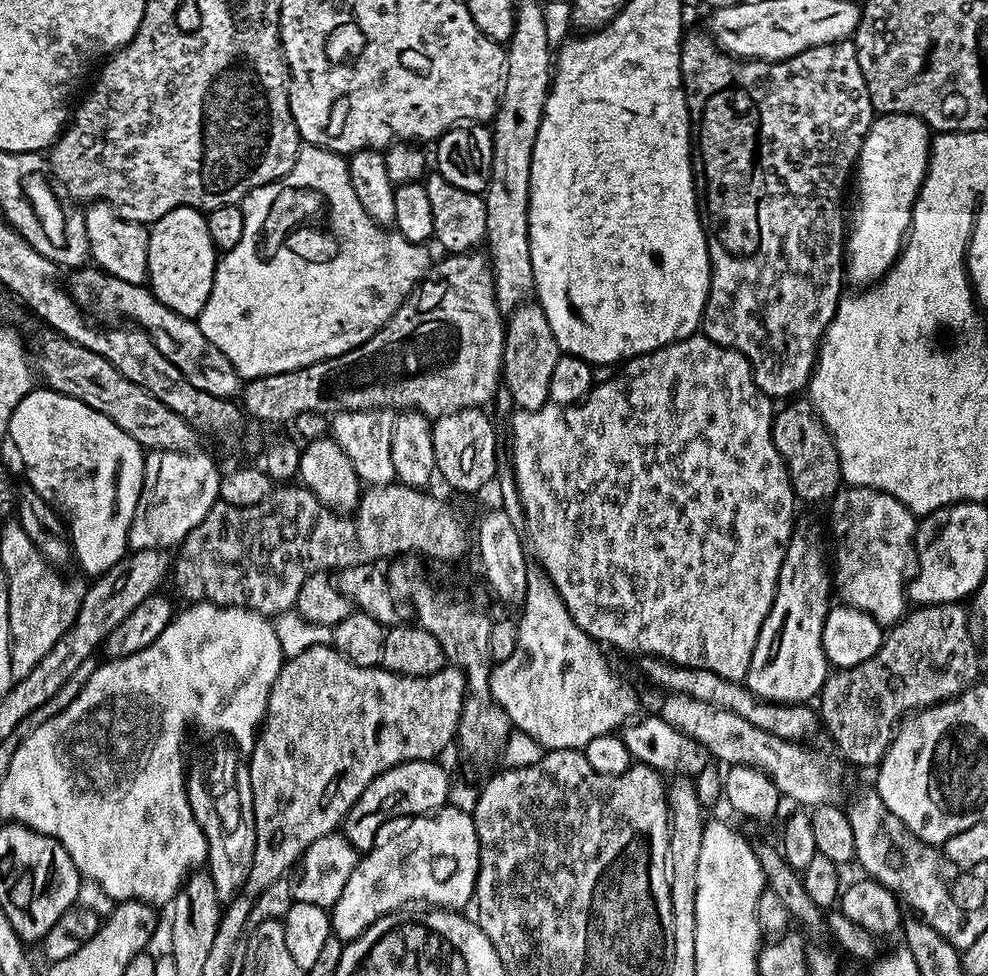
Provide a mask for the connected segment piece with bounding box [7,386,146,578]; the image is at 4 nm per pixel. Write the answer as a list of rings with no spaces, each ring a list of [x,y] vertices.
[[[47,386],[33,387],[26,398],[14,406],[7,439],[12,440],[24,463],[23,479],[26,483],[66,517],[71,551],[75,563],[80,563],[81,570],[85,572],[83,575],[95,578],[110,571],[129,551],[128,531],[143,488],[145,449],[134,442],[130,434],[114,426],[106,414],[98,414],[98,410],[90,410],[90,406],[78,402],[78,398],[64,396]]]

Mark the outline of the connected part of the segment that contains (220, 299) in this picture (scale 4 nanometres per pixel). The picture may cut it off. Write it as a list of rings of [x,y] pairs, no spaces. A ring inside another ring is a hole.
[[[301,143],[300,153],[292,169],[282,178],[256,188],[250,195],[245,196],[242,207],[244,210],[242,242],[238,242],[238,246],[234,246],[217,259],[210,298],[198,317],[202,334],[206,334],[206,338],[210,338],[210,342],[214,342],[214,346],[218,346],[218,350],[222,350],[226,358],[230,358],[230,362],[236,367],[236,373],[241,378],[253,380],[259,376],[298,370],[302,366],[329,360],[362,346],[362,342],[369,340],[402,306],[405,298],[415,290],[416,285],[428,273],[430,259],[428,260],[427,251],[429,249],[423,244],[415,244],[402,238],[402,234],[398,231],[381,227],[370,218],[369,214],[366,214],[366,210],[358,202],[358,197],[351,186],[348,160],[338,152],[331,152],[313,144]]]

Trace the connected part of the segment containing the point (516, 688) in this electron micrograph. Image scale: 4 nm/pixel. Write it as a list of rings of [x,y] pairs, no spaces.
[[[539,566],[529,567],[522,611],[524,613],[518,616],[516,625],[518,646],[514,654],[510,654],[506,662],[496,664],[492,669],[492,699],[497,708],[508,715],[509,725],[534,738],[544,750],[583,750],[590,738],[607,736],[623,729],[637,715],[635,690],[630,685],[623,684],[608,669],[608,664],[600,653],[601,645],[576,625],[554,582],[550,582],[544,569]]]

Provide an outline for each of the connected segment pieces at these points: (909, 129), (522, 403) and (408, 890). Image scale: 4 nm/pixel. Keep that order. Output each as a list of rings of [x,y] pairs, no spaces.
[[[880,114],[873,119],[870,130],[866,134],[866,138],[862,142],[862,150],[860,157],[856,159],[856,167],[854,169],[854,188],[856,184],[856,205],[850,208],[850,227],[846,232],[846,276],[849,281],[852,280],[856,284],[864,284],[860,286],[872,286],[884,279],[884,275],[891,270],[896,259],[900,256],[901,251],[907,241],[909,231],[912,227],[912,211],[914,210],[914,202],[920,193],[920,187],[924,181],[925,174],[928,173],[928,154],[930,151],[930,129],[924,121],[919,120],[917,116],[907,116],[906,114]]]
[[[525,302],[509,315],[505,325],[501,377],[519,411],[542,409],[549,403],[551,373],[560,355],[557,339],[539,303]]]
[[[445,806],[431,814],[418,816],[407,821],[408,824],[397,836],[389,840],[381,839],[369,852],[363,853],[354,866],[354,874],[342,889],[342,898],[330,910],[332,935],[342,942],[357,940],[378,918],[390,912],[401,911],[411,900],[421,900],[421,905],[435,906],[440,910],[464,910],[473,903],[476,895],[476,879],[480,865],[478,834],[474,830],[471,811]]]

